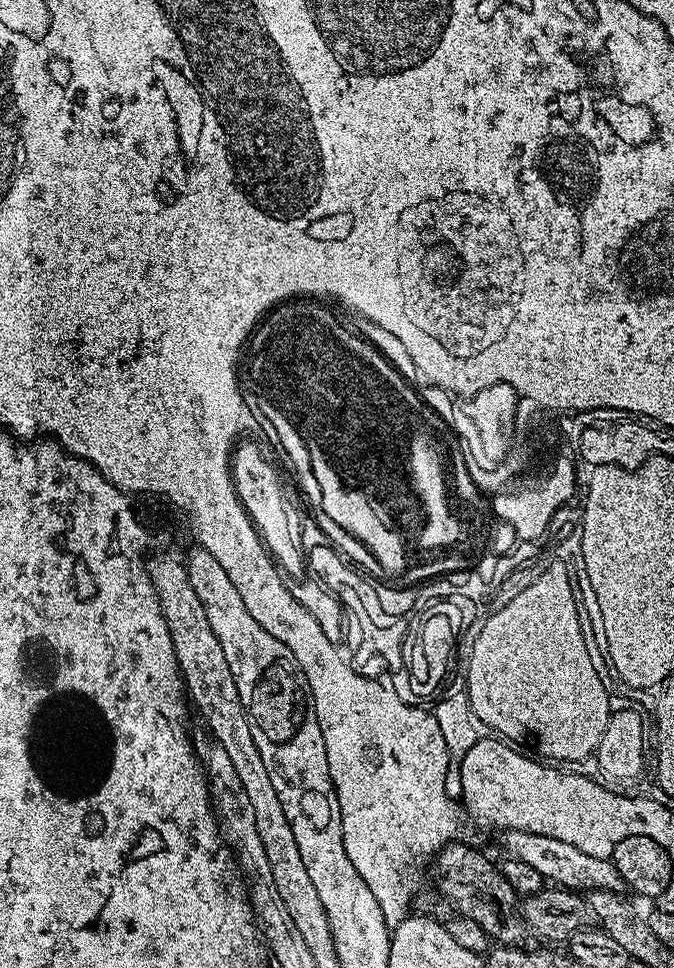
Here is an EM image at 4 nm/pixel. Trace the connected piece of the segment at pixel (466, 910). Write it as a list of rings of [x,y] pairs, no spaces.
[[[453,842],[447,844],[441,852],[436,853],[432,870],[436,876],[436,884],[446,899],[452,900],[455,910],[461,916],[469,916],[482,930],[492,938],[505,932],[512,936],[519,928],[521,921],[508,920],[508,916],[517,915],[518,895],[503,877],[499,867],[491,864],[482,853],[468,844]]]

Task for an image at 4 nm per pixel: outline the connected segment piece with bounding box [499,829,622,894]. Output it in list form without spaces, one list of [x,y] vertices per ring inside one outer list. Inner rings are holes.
[[[509,829],[501,831],[499,836],[500,844],[504,847],[503,855],[507,859],[526,862],[532,869],[538,870],[538,874],[549,885],[575,890],[580,894],[621,891],[622,881],[615,864],[611,859],[604,857],[603,860],[596,852],[582,854],[578,846],[570,846],[570,842],[558,842],[558,838],[546,838],[546,834],[530,834]]]

